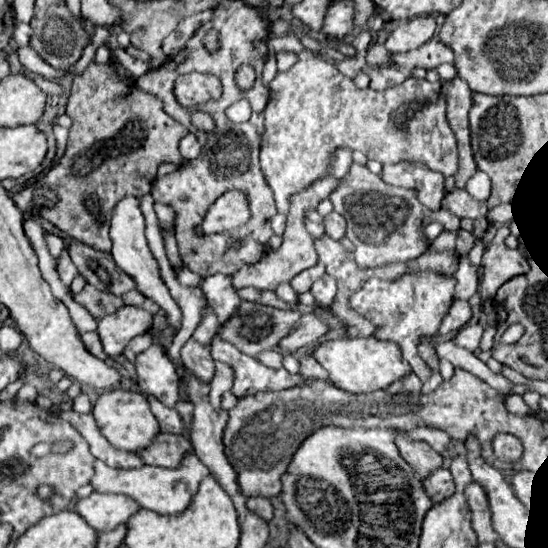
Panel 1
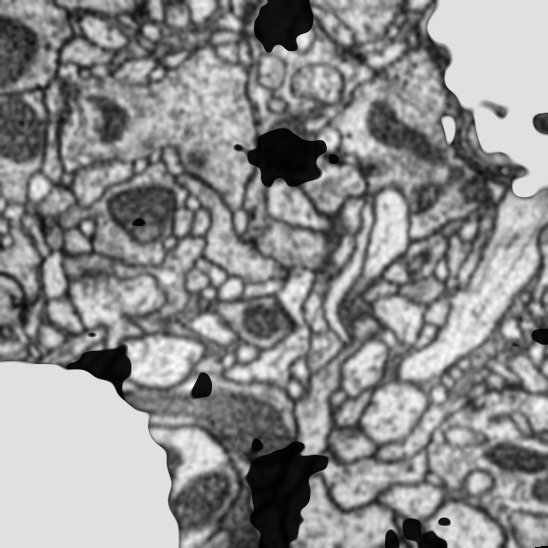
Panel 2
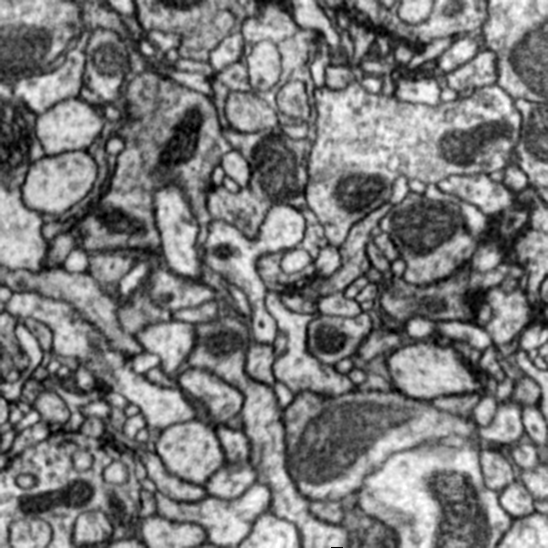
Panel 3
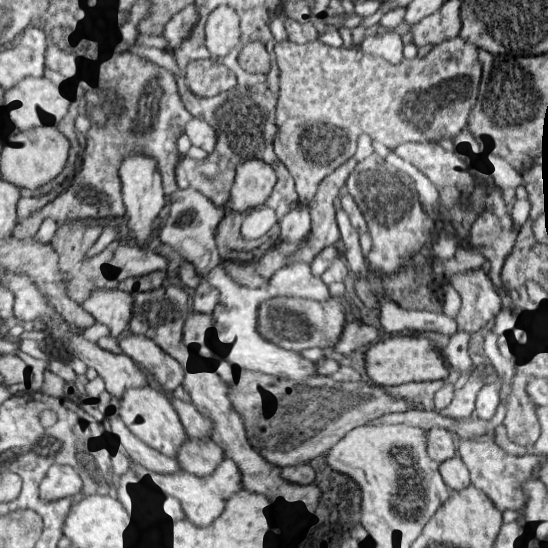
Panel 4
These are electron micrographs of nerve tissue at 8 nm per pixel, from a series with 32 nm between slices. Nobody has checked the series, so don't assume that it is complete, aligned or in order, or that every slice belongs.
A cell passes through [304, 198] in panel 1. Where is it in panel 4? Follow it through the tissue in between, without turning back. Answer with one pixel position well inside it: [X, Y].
[323, 209]

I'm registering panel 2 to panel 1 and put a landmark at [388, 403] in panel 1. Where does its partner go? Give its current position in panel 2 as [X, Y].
[133, 399]

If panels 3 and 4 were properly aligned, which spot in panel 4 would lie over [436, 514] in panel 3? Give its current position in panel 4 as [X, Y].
[388, 474]

